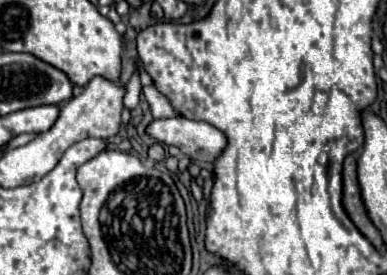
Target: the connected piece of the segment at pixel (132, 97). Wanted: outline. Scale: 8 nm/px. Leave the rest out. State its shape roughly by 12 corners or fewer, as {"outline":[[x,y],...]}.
{"outline":[[135,69],[123,99],[121,115],[128,125],[134,106],[139,104],[143,86],[139,69]]}

